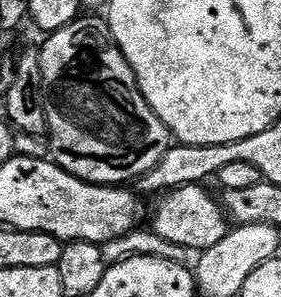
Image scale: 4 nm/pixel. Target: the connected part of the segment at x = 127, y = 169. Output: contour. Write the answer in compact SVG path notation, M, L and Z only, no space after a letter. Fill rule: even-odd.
M85 17L59 28L39 46L41 84L49 121L47 150L52 161L71 176L94 182L96 186L121 186L142 178L163 160L171 145L171 135L141 94L137 77L109 33L108 21Z

